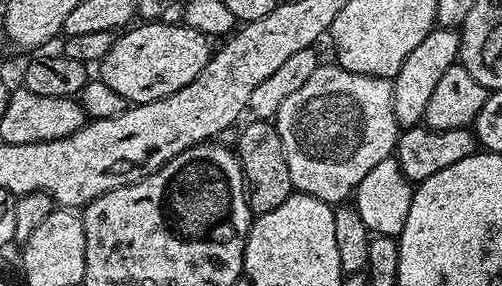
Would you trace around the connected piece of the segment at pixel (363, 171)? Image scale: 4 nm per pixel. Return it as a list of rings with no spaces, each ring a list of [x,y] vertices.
[[[337,65],[318,66],[301,89],[296,89],[296,93],[292,93],[292,97],[287,97],[284,105],[280,105],[276,126],[280,145],[284,149],[284,161],[288,165],[291,188],[331,205],[345,204],[360,181],[364,181],[364,176],[380,165],[380,161],[393,156],[400,134],[396,113],[392,113],[391,80],[357,75]]]

